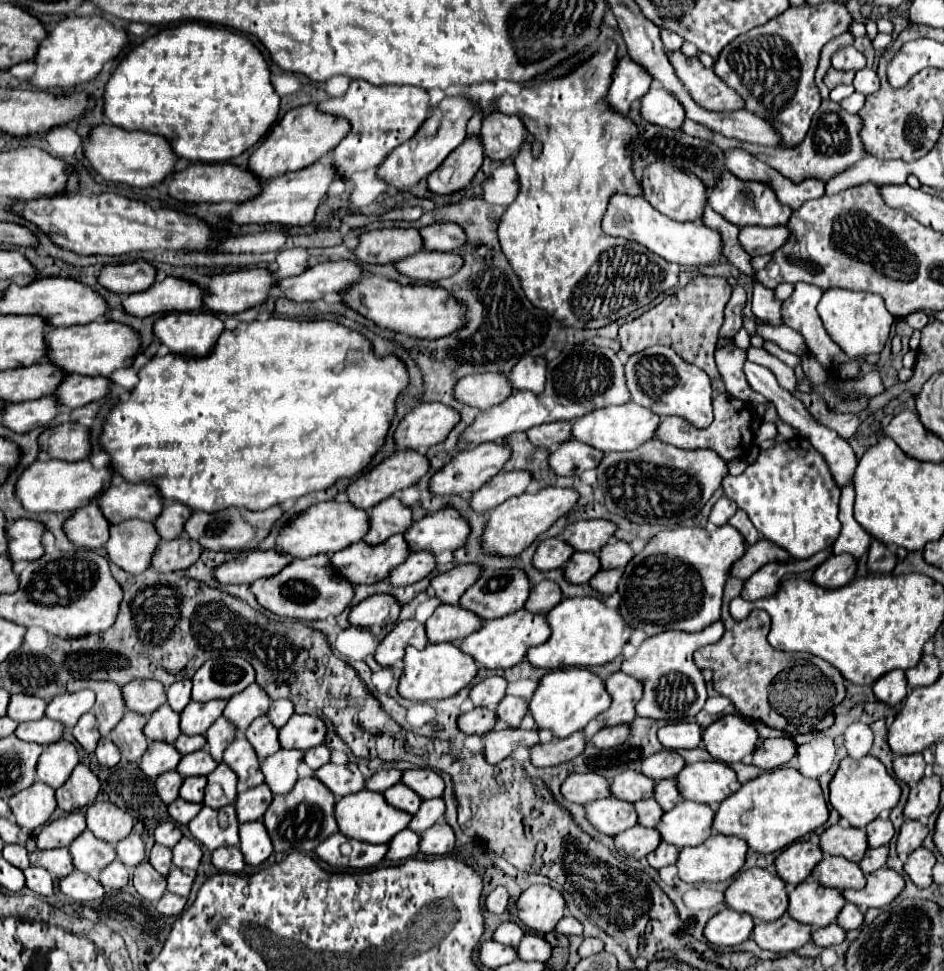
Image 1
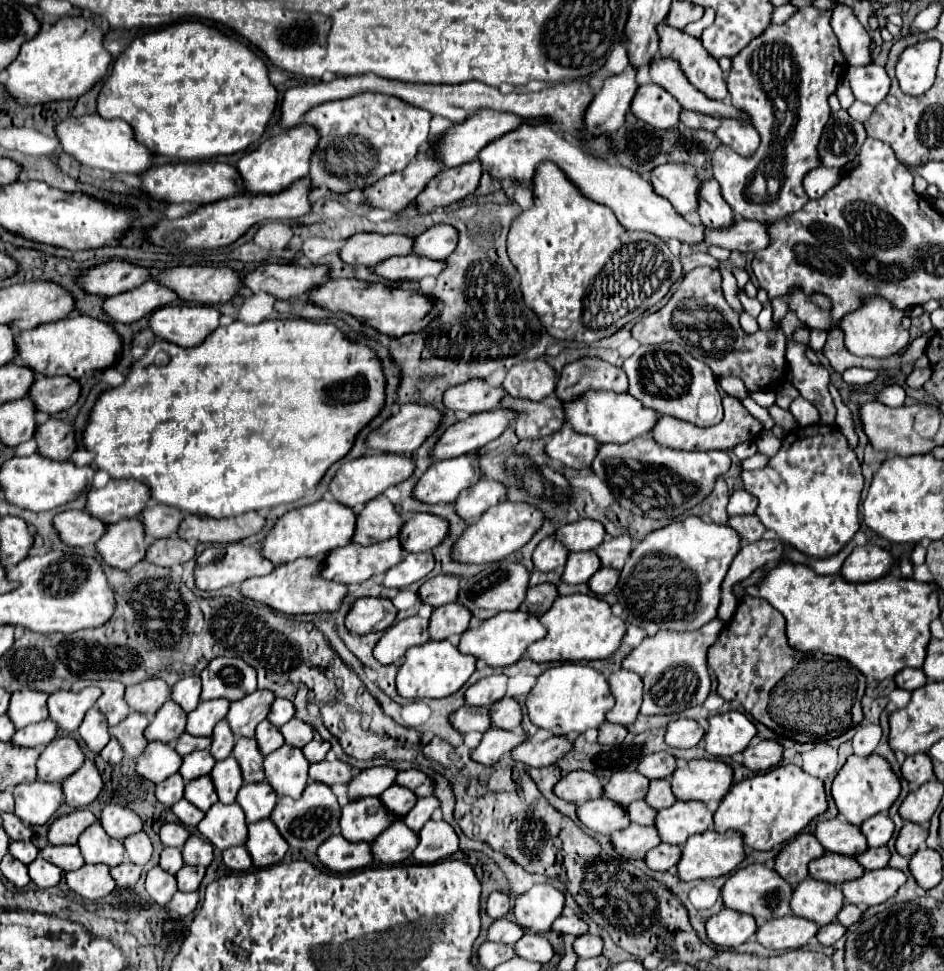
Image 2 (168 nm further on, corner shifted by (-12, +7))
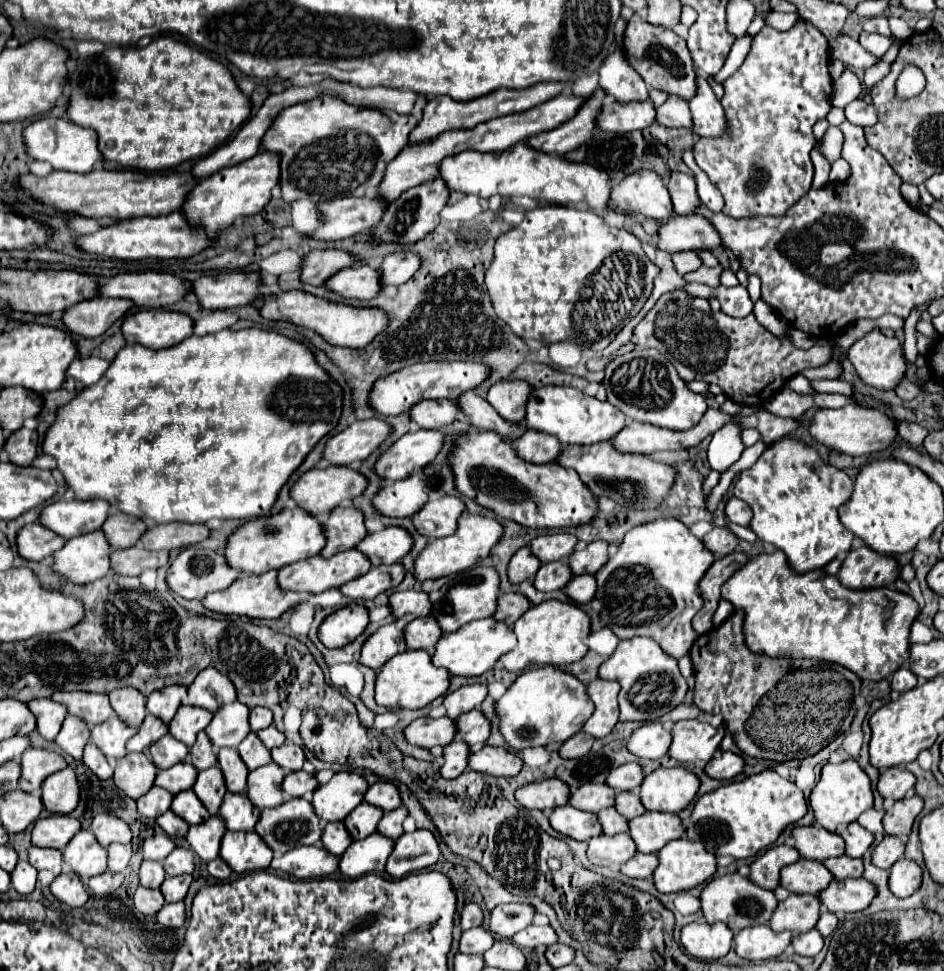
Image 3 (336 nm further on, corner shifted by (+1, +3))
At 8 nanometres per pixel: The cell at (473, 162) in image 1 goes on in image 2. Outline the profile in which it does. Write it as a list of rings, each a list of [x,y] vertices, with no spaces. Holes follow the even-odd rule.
[[[467,162],[467,166],[457,166],[455,170],[441,170],[415,198],[417,212],[427,214],[433,208],[443,208],[463,200],[465,196],[475,192],[479,176],[479,162]]]

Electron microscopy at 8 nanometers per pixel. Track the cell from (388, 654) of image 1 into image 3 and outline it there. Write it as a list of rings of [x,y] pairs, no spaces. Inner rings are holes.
[[[392,622],[382,628],[378,628],[362,646],[362,656],[360,664],[380,670],[394,654],[404,652],[406,642],[404,642],[404,632]]]

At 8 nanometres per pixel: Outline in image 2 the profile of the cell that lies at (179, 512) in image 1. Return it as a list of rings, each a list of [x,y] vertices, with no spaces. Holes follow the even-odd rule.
[[[153,502],[143,508],[143,512],[137,516],[143,524],[143,530],[149,538],[167,538],[175,534],[181,522],[179,510],[167,510],[167,506],[159,506]]]

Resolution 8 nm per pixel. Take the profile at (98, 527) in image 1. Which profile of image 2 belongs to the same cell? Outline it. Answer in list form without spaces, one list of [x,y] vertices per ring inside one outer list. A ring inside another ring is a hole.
[[[67,510],[59,512],[53,518],[53,528],[57,530],[63,544],[71,548],[83,548],[95,544],[107,526],[97,518],[91,518],[83,510]]]

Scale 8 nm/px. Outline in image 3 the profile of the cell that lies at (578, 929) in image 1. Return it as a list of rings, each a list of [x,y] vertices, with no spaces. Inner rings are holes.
[[[528,926],[526,930],[518,932],[512,942],[520,948],[536,948],[540,944],[552,946],[558,942],[558,934],[554,932],[552,926]]]

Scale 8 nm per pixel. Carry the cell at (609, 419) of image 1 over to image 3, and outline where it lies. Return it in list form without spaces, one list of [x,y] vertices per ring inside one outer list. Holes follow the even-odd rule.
[[[544,386],[530,394],[526,408],[526,426],[556,436],[564,446],[580,444],[588,446],[594,442],[606,442],[626,426],[626,414],[610,402],[600,402],[576,388],[566,386]]]

